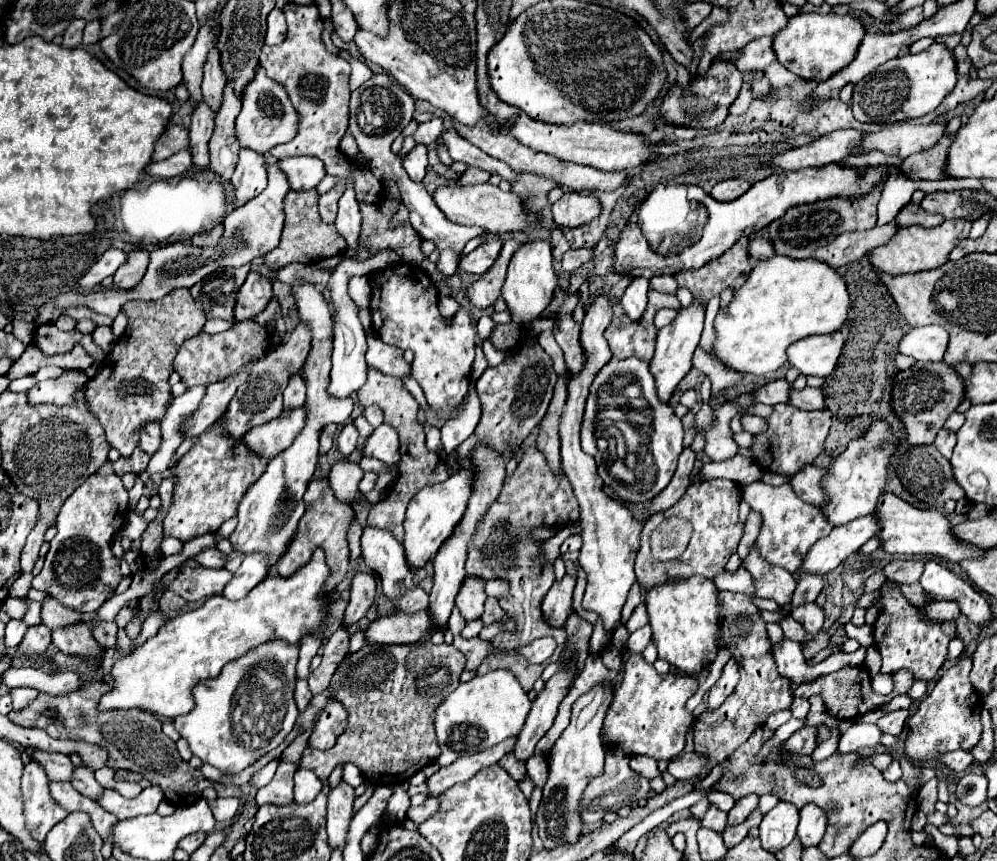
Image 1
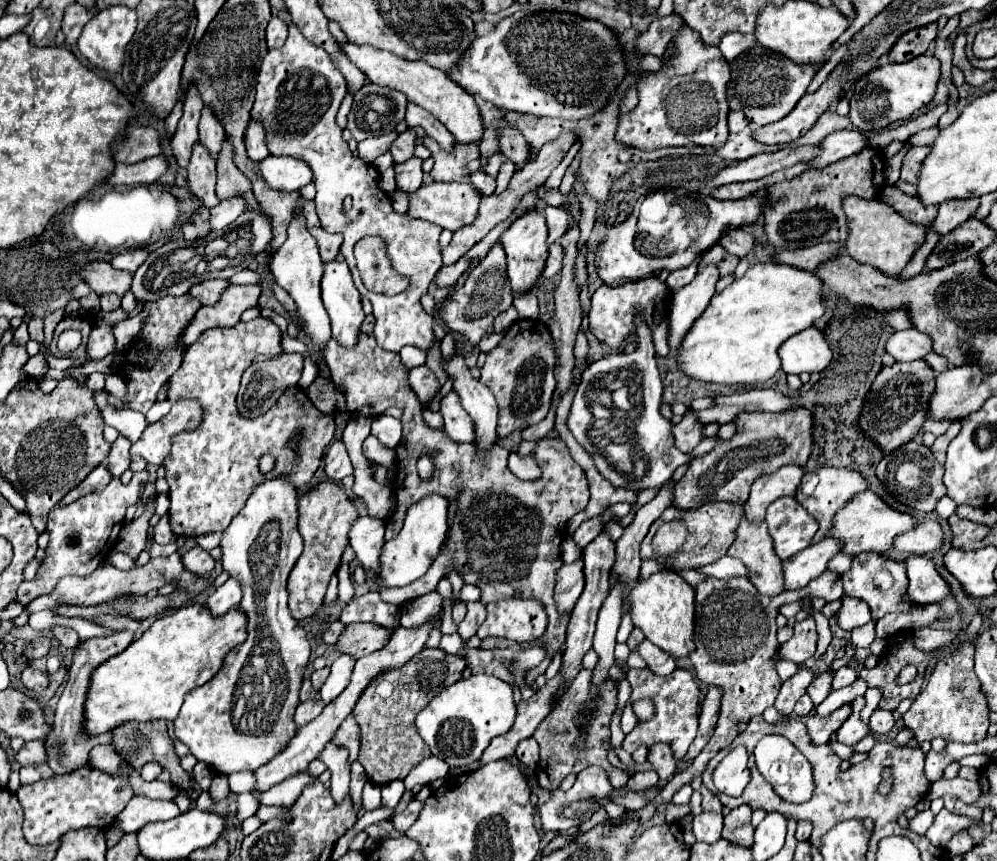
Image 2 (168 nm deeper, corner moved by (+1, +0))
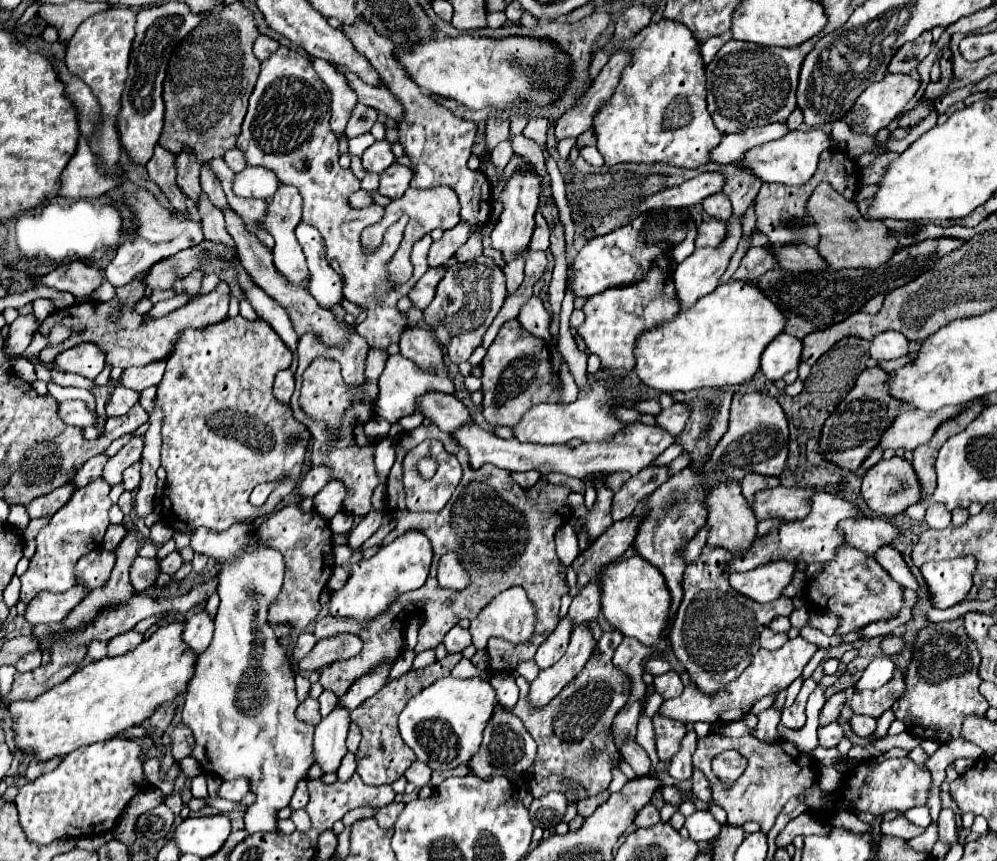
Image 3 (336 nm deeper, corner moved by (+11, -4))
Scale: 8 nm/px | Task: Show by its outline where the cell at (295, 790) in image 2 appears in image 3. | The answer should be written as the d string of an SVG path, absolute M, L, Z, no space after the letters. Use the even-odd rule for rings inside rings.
M208 797L206 800L206 804L216 809L218 812L222 812L222 813L226 813L234 809L238 809L238 810L246 809L245 806L243 806L238 802L231 802L220 797L216 797L216 798Z

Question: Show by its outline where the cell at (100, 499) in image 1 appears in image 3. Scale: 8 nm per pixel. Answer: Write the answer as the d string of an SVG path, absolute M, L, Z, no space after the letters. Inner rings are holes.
M104 479L92 481L90 485L76 489L70 501L52 515L50 523L40 529L36 537L36 553L30 559L28 571L20 577L22 581L22 593L20 599L28 603L34 599L40 591L52 591L52 593L64 593L66 589L74 587L74 565L80 557L90 553L92 549L98 549L102 545L102 537L110 525L108 521L108 509L112 507L112 501L108 497L110 485Z

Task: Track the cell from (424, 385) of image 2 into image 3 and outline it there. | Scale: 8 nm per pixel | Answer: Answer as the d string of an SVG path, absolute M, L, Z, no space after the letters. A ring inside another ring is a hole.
M428 393L418 399L418 411L426 415L432 423L436 423L442 431L452 433L458 429L458 425L468 425L472 423L470 409L458 401L454 395L444 395L444 393Z

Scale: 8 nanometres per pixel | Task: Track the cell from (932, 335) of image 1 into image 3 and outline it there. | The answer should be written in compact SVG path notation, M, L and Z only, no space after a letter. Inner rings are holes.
M886 331L872 339L868 355L876 361L880 359L898 359L908 355L908 339L902 333Z

